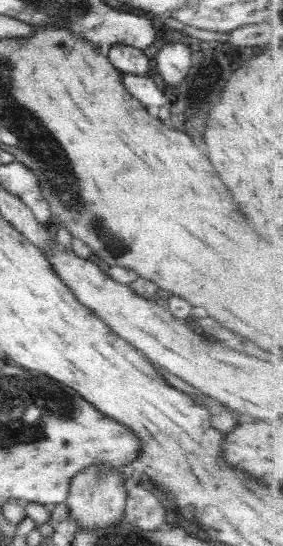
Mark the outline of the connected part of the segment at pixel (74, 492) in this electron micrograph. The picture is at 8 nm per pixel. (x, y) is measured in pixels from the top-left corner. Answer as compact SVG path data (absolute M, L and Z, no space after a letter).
M90 465L74 475L70 482L69 496L65 504L72 522L82 529L103 529L122 519L127 499L127 485L122 470L110 469L110 465Z

